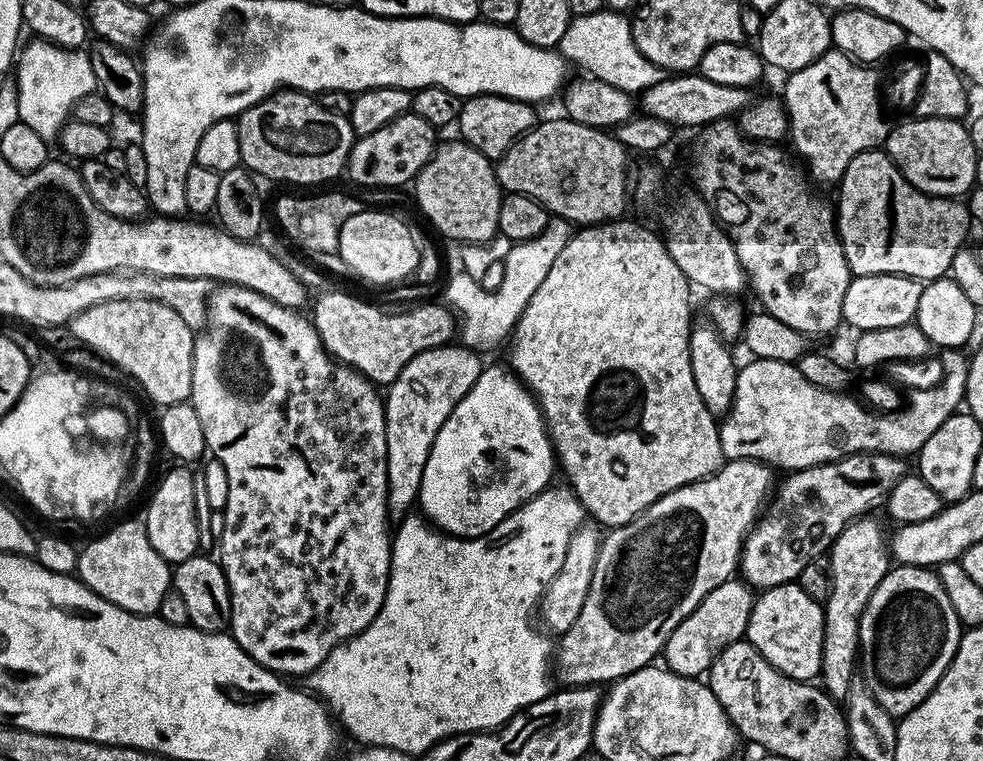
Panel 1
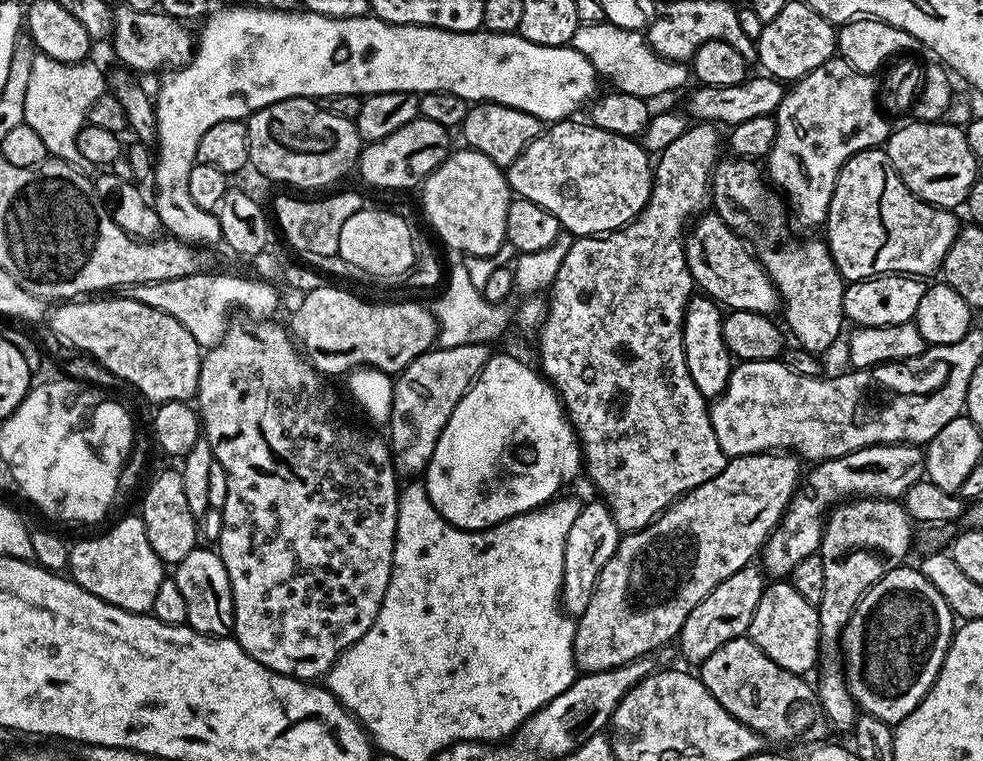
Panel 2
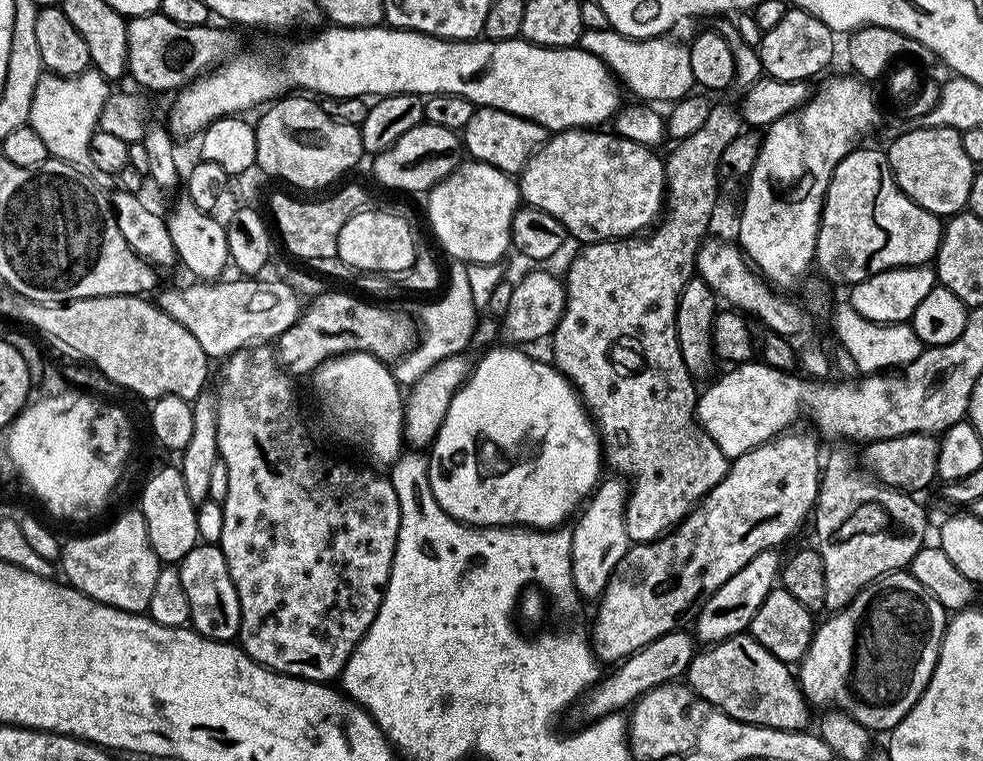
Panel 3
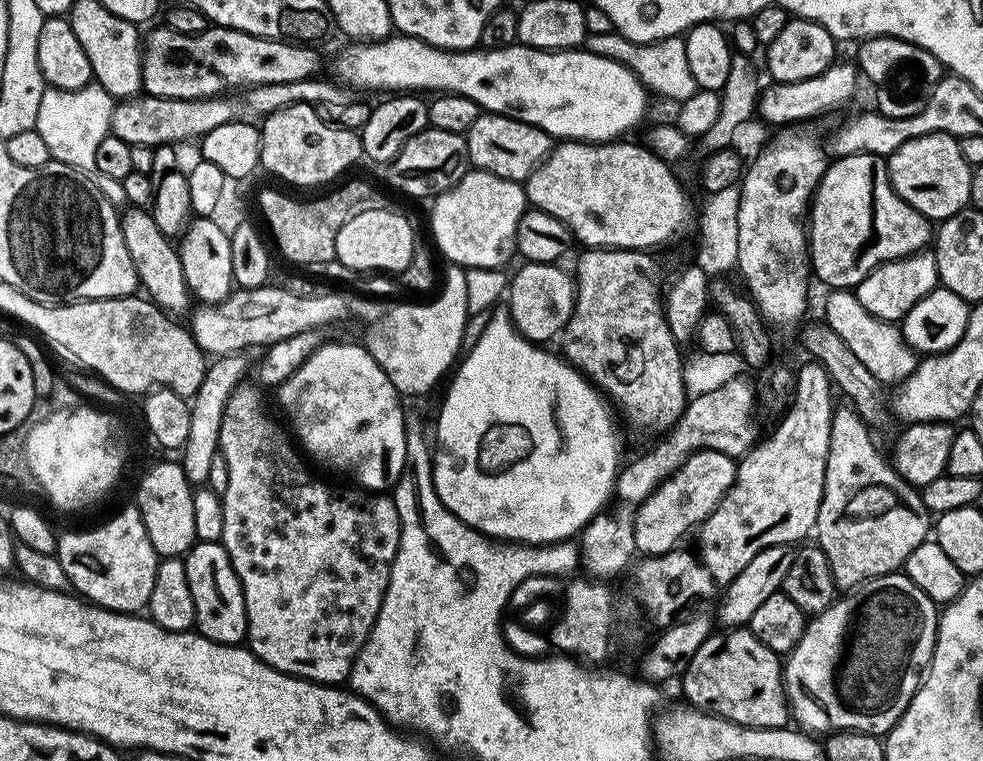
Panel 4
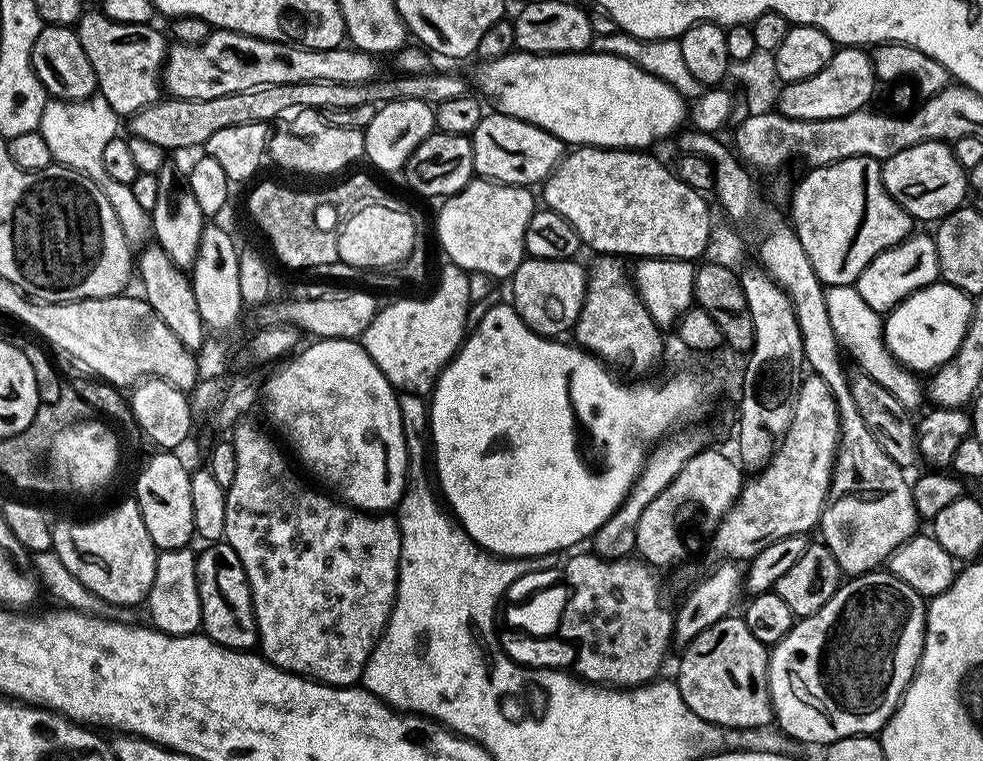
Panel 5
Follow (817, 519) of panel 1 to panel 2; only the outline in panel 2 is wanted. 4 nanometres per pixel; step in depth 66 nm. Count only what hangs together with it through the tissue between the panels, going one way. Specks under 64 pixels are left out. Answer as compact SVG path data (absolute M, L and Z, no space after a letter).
M875 444L866 446L857 452L851 452L845 456L839 456L833 460L821 460L815 465L812 473L803 477L802 483L792 495L792 500L784 509L784 517L780 524L773 530L768 541L762 549L762 568L769 577L791 577L794 566L802 562L802 558L810 558L817 555L820 543L824 537L824 522L830 509L849 498L871 498L874 500L900 500L919 480L925 479L924 471L924 448L919 444Z

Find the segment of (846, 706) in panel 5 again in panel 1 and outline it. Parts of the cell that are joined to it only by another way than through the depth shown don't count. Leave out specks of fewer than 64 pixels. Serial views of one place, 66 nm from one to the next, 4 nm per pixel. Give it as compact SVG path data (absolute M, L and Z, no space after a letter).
M893 567L878 582L866 610L862 610L858 653L862 679L893 718L903 718L932 693L954 658L961 635L958 614L954 614L935 571Z

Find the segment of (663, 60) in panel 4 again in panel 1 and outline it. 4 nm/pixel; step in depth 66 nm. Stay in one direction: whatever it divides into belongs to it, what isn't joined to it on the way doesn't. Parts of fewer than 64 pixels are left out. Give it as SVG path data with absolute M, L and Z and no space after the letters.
M601 10L596 14L574 16L570 26L566 26L566 34L562 34L558 51L569 65L577 64L581 73L610 82L610 86L618 86L618 90L623 92L643 94L666 76L664 69L654 66L654 62L647 60L642 50L634 46L629 17L620 10Z

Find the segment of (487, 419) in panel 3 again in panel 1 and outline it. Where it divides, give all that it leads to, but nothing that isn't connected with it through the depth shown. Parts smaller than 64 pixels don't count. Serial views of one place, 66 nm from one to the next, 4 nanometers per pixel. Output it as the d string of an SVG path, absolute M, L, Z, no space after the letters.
M485 367L481 376L445 420L434 438L433 448L422 473L418 508L439 531L450 536L484 536L515 508L543 492L553 483L552 471L558 468L556 453L548 438L544 415L536 397L507 367Z

